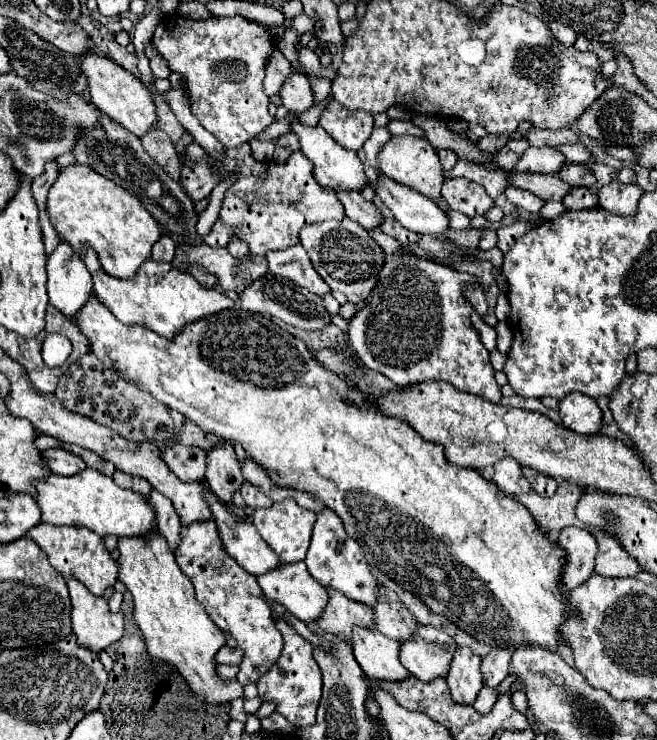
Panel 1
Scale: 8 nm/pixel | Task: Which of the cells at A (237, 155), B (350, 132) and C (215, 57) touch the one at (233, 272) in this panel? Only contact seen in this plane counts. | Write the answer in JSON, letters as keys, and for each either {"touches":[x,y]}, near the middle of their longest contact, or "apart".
{"A":{"touches":[212,247]},"B":"apart","C":"apart"}

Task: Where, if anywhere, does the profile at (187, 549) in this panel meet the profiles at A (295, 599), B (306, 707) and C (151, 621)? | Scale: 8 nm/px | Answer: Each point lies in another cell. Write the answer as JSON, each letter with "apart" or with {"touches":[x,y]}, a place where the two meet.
{"A":{"touches":[260,587]},"B":{"touches":[279,654]},"C":{"touches":[195,595]}}

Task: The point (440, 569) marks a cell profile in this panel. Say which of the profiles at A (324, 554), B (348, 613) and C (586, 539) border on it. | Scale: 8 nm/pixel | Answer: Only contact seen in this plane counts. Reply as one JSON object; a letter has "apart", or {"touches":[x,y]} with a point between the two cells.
{"A":{"touches":[341,520]},"B":"apart","C":{"touches":[562,566]}}

